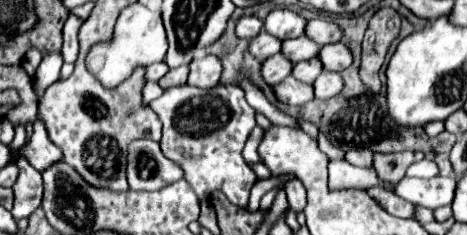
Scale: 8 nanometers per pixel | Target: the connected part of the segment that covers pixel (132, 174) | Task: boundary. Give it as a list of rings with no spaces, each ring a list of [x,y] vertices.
[[[132,140],[128,146],[126,176],[132,190],[160,190],[184,176],[182,168],[168,160],[158,142]]]

